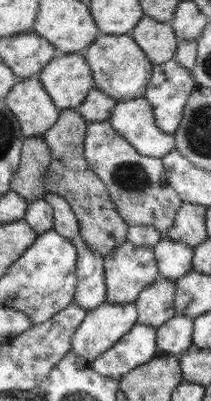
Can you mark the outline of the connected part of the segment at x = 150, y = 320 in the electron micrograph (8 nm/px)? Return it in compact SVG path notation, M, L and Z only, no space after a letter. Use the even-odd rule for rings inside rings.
M160 275L146 287L134 304L138 309L138 323L157 329L177 316L176 280Z

